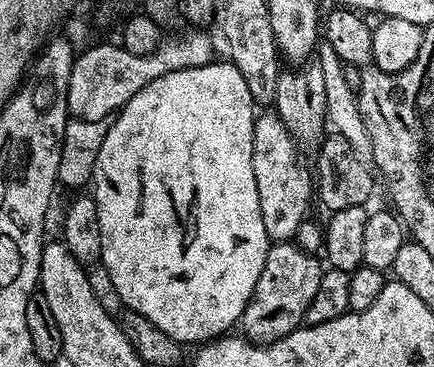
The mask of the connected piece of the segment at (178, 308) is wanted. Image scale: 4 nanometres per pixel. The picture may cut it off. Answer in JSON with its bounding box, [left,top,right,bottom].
[89,60,269,346]

